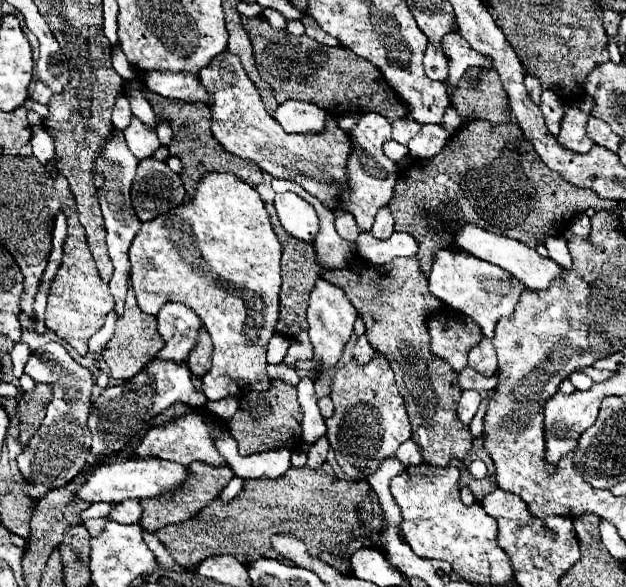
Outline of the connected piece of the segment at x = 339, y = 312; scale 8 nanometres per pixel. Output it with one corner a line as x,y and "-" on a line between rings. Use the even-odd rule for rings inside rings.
322,278
316,282
316,288
310,292
310,304
308,304
308,334
314,344
314,360
320,362
318,368
320,374
336,366
336,362
340,360
342,350
354,332
356,316
358,316
356,308
350,304
350,300
344,296
344,292
338,286
332,286

